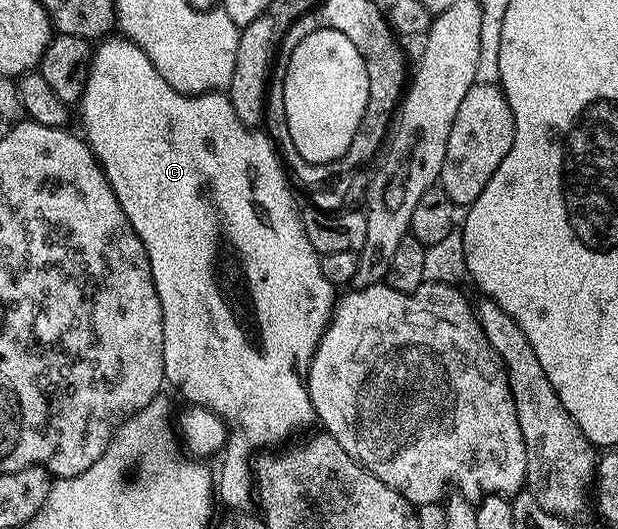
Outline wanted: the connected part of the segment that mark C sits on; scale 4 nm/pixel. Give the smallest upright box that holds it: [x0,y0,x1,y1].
[78,34,338,510]

